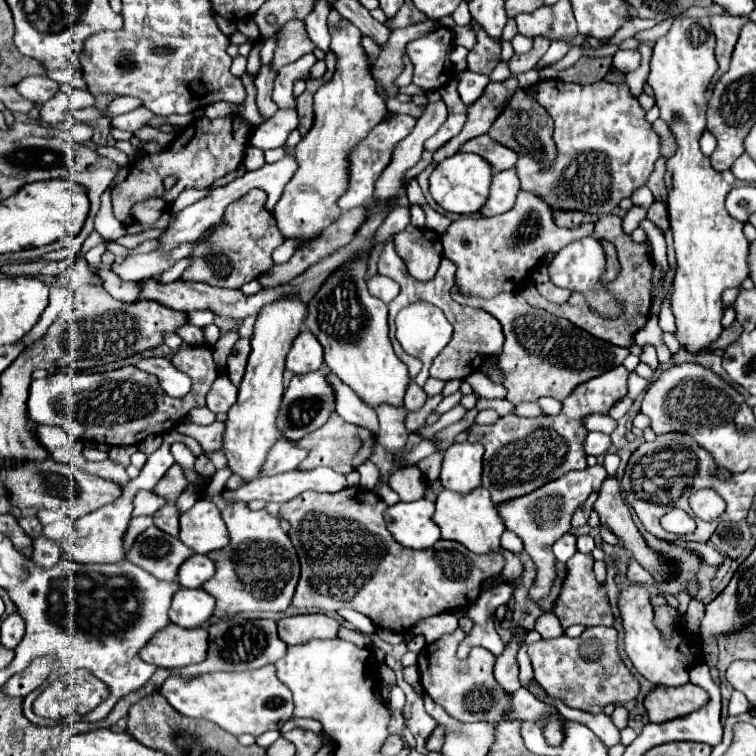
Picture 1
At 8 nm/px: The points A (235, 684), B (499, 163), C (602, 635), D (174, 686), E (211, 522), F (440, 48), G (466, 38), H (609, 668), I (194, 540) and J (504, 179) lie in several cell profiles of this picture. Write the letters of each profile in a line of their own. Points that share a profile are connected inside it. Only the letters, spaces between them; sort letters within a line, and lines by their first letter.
A D
B
C H
E I
F
G
J

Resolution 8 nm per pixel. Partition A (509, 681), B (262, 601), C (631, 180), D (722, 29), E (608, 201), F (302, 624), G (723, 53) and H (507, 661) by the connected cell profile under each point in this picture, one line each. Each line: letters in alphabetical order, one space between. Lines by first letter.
A H
B
C E
D G
F

